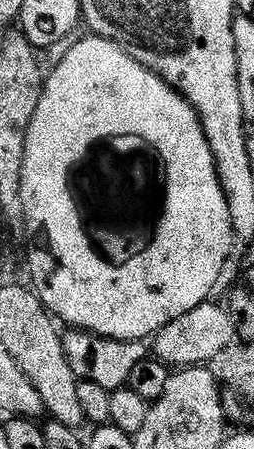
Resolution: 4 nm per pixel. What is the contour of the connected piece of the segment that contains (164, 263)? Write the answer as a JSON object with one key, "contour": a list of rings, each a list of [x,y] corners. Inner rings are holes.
{"contour":[[[88,38],[79,40],[62,57],[61,64],[53,72],[51,70],[48,72],[45,81],[45,91],[42,93],[39,101],[39,109],[35,109],[35,117],[31,117],[31,125],[27,129],[27,149],[23,157],[23,205],[25,206],[25,226],[23,231],[24,234],[29,234],[29,275],[33,278],[34,284],[32,283],[32,286],[35,288],[35,294],[41,300],[43,306],[45,306],[45,310],[60,320],[62,324],[64,324],[63,322],[69,323],[65,325],[78,331],[89,331],[93,335],[102,335],[104,339],[122,339],[128,343],[145,341],[150,337],[156,336],[157,332],[162,331],[171,321],[183,317],[183,313],[191,313],[191,309],[195,309],[212,296],[209,294],[216,289],[217,282],[220,281],[221,274],[224,273],[225,266],[229,263],[229,254],[233,251],[233,243],[235,244],[233,226],[231,225],[231,209],[227,205],[227,197],[223,193],[221,182],[217,176],[217,166],[213,160],[211,145],[203,133],[203,125],[197,120],[197,114],[193,106],[182,95],[178,95],[172,87],[168,87],[155,73],[151,73],[143,65],[136,63],[127,52],[119,49],[119,45],[115,45],[110,39]]]}

